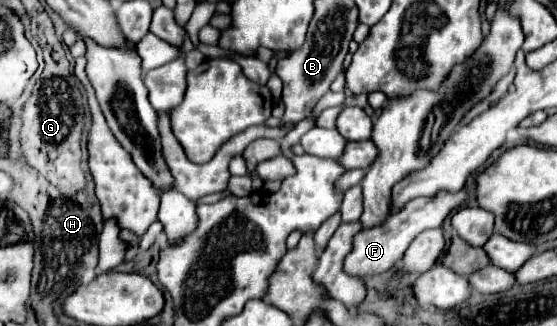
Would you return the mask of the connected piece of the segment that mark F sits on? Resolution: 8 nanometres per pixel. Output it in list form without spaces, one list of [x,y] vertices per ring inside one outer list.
[[[466,189],[450,193],[450,191],[438,191],[434,197],[416,197],[404,205],[402,211],[394,213],[382,227],[374,227],[370,231],[360,231],[354,237],[354,247],[344,259],[344,273],[352,277],[370,277],[390,271],[398,261],[402,261],[402,255],[406,253],[408,245],[414,241],[414,237],[426,229],[442,227],[444,219],[458,207],[462,207],[466,201]]]

